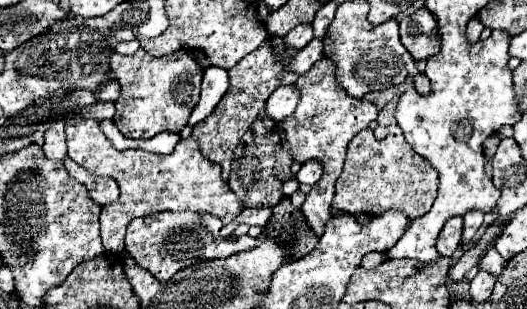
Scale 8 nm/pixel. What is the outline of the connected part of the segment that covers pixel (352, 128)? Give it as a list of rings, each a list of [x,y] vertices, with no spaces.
[[[328,57],[320,59],[318,63],[314,63],[314,67],[306,75],[298,77],[294,87],[300,93],[298,107],[290,117],[280,121],[280,129],[284,129],[284,133],[286,133],[286,141],[290,145],[294,161],[298,161],[298,163],[304,163],[308,159],[322,161],[324,173],[322,173],[320,181],[316,185],[312,185],[312,189],[306,195],[306,201],[302,205],[302,211],[304,211],[308,225],[320,237],[324,233],[326,223],[332,219],[334,183],[342,173],[346,147],[358,131],[366,129],[372,121],[376,121],[378,109],[370,101],[350,97],[346,93],[346,89],[342,89],[338,85],[336,67],[334,67],[334,63],[330,63]]]

